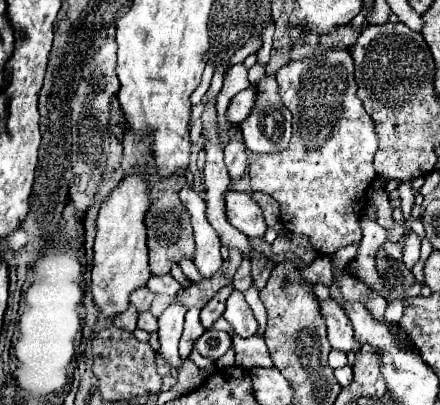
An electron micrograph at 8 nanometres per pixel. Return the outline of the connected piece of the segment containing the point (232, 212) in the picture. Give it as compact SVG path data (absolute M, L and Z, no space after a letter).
M230 190L226 194L226 216L230 224L244 232L248 238L262 238L266 232L262 210L246 192Z

